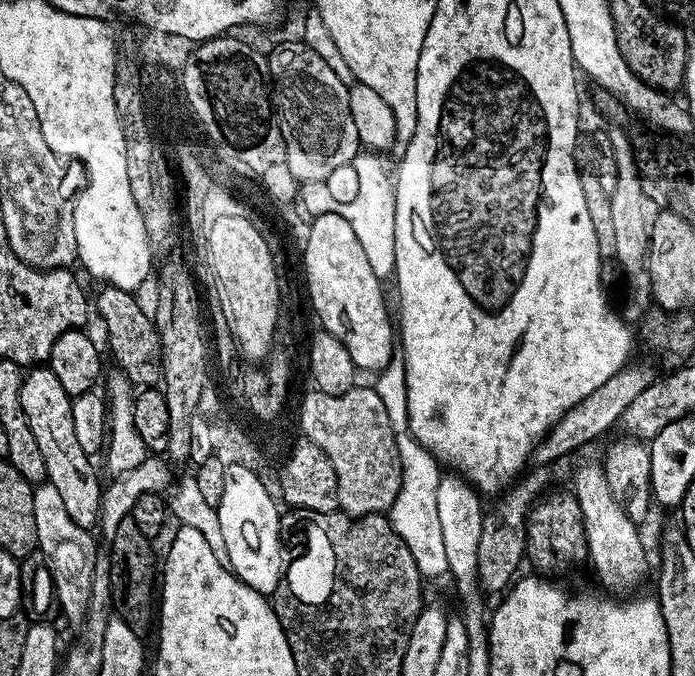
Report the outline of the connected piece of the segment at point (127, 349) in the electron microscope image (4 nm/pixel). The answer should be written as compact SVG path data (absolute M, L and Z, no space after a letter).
M105 285L97 300L96 308L106 326L108 344L114 357L117 358L117 367L124 373L133 387L155 387L161 379L162 372L158 365L158 351L160 347L160 335L157 334L153 317L142 308L136 300L136 296L124 288Z

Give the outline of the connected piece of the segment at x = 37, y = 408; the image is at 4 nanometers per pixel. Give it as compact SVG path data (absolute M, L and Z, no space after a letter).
M32 366L25 371L20 397L26 422L38 442L38 454L42 454L42 462L46 462L47 483L52 484L54 490L58 490L70 518L74 518L78 526L95 529L100 518L102 483L100 484L95 470L92 469L93 461L86 454L86 450L82 450L74 434L72 397L66 394L66 390L62 390L58 378L54 378L52 369L47 366Z

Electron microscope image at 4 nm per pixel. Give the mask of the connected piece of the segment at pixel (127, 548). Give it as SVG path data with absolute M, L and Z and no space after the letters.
M127 516L118 522L114 534L110 537L112 552L108 556L110 562L110 586L112 587L112 607L115 615L134 634L143 637L148 627L154 624L154 588L152 583L158 580L158 560L156 564L156 552L153 541L138 530L138 525L134 523L134 518Z

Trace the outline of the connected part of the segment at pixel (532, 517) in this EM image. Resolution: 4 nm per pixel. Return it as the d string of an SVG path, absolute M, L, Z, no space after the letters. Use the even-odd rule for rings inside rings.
M575 491L556 492L537 499L528 513L528 550L527 559L537 573L556 574L564 572L575 564L588 560L588 542L586 526L582 516L582 506L578 506ZM553 495L553 496L552 496Z

